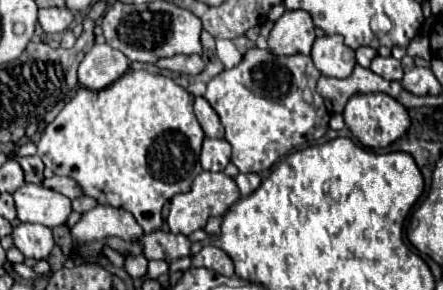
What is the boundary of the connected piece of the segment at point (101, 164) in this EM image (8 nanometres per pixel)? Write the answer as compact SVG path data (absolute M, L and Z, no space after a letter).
M128 71L102 91L80 87L56 119L44 129L38 141L38 155L56 175L72 177L84 195L102 205L126 209L136 217L144 231L156 231L164 223L162 207L174 195L188 193L196 175L202 173L198 157L204 131L196 121L192 101L194 97L170 77L152 75L148 71Z

